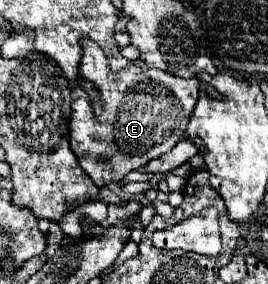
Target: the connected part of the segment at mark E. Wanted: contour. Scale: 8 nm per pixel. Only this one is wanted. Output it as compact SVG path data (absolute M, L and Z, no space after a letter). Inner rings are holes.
M85 39L81 45L85 49L81 59L81 75L95 83L105 105L101 115L93 115L89 95L75 87L71 93L73 111L69 141L81 169L99 189L109 181L119 183L129 171L139 169L147 161L167 153L183 137L189 123L189 109L195 107L201 91L219 99L219 93L197 77L181 79L167 71L143 67L141 63L131 63L123 71L111 73L107 57L95 41Z

